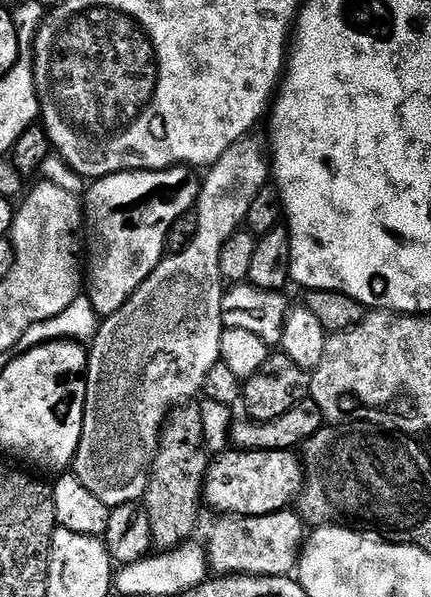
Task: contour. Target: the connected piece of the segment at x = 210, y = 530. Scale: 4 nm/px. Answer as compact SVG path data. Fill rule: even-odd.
M203 507L199 510L196 525L198 530L205 533L204 542L211 547L214 544L219 550L219 555L212 554L209 559L210 568L216 576L228 574L288 576L296 570L300 562L307 537L306 522L293 509L248 516L229 512L216 513L212 508Z

